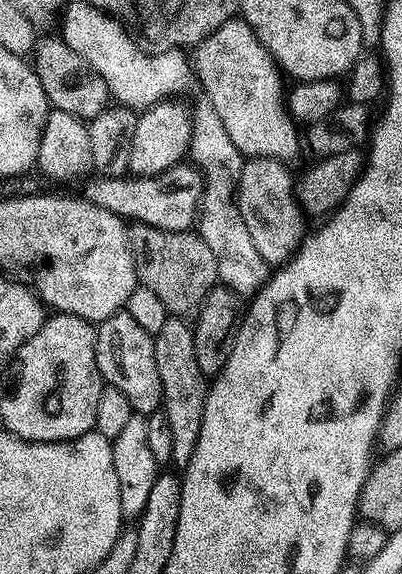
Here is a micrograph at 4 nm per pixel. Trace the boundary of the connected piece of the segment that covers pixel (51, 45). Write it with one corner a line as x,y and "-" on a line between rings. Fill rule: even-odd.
39,35
35,39
32,67
40,78
40,86
44,86
51,109
59,108
83,122
89,122
111,103
112,97
105,82
87,66
80,54
76,54
76,50
69,48
57,35

